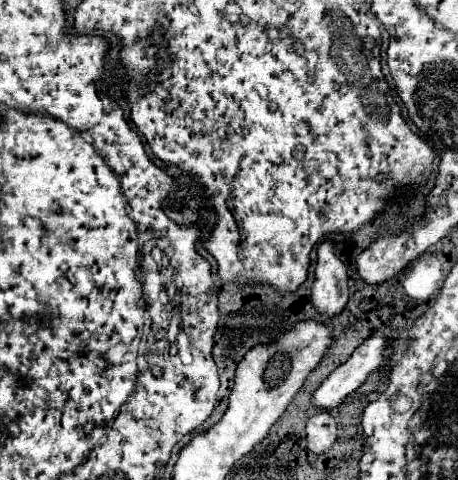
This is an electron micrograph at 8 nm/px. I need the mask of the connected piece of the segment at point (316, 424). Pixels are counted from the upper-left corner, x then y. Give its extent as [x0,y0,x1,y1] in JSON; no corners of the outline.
[308,412,336,454]

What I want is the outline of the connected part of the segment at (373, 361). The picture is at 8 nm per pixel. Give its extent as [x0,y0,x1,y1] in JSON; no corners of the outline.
[312,334,388,410]

